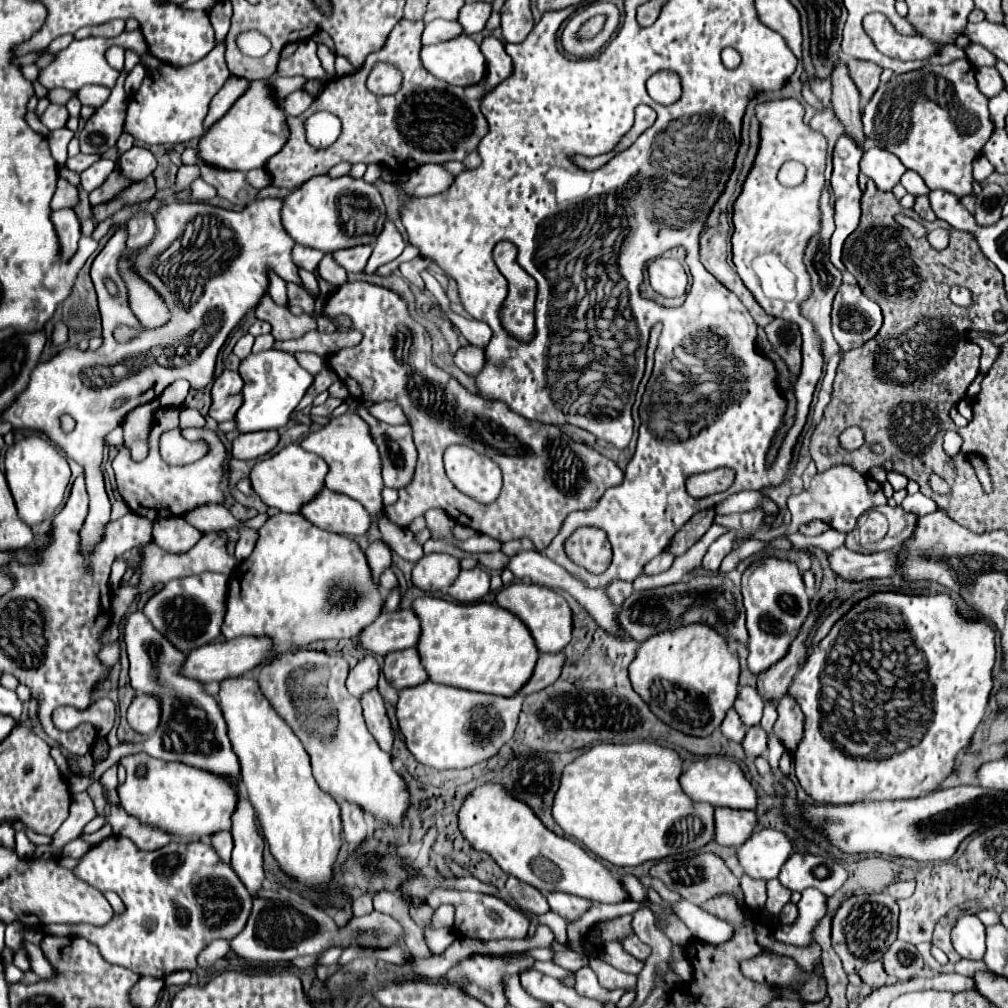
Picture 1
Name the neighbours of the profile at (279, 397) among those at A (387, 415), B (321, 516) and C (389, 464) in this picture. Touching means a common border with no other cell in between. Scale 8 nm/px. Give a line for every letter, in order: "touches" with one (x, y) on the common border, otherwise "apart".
A: apart
B: apart
C: apart

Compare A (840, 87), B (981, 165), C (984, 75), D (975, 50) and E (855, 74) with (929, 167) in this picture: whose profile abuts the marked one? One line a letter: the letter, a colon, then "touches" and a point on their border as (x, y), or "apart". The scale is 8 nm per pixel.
A: touches (862, 126)
B: touches (971, 166)
C: touches (977, 85)
D: touches (970, 62)
E: touches (872, 95)

